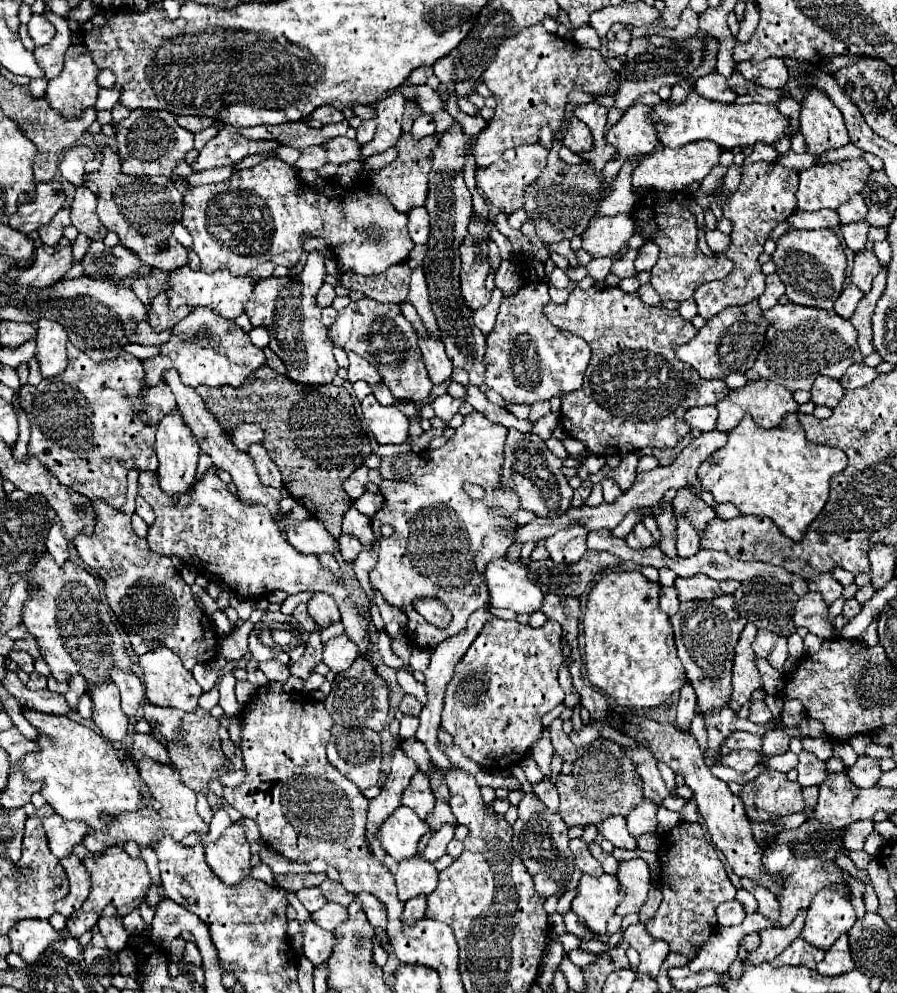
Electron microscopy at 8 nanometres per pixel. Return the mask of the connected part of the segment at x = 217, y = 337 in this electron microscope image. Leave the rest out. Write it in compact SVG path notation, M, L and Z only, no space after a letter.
M202 306L194 308L184 320L180 320L172 332L174 334L170 342L160 346L160 356L142 362L148 386L158 384L158 380L162 380L162 374L170 368L176 368L180 372L180 378L186 386L240 386L256 368L266 362L264 352L250 342L250 336L242 328Z

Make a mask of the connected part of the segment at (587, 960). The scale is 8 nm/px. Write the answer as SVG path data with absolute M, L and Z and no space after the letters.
M580 948L566 952L566 958L570 958L570 960L580 968L586 967L595 960L593 953L584 952L584 950L580 950Z

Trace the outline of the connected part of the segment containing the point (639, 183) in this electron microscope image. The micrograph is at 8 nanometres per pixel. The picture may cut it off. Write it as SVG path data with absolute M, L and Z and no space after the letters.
M698 140L686 144L682 148L668 148L664 146L660 152L650 154L640 160L640 164L632 172L632 186L634 188L656 188L666 192L680 192L694 182L702 182L704 176L720 162L722 150L718 144L710 140Z

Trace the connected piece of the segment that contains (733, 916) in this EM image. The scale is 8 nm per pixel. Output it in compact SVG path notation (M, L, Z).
M732 900L732 902L724 902L716 906L716 916L718 916L720 926L738 926L742 924L746 912L738 900Z

